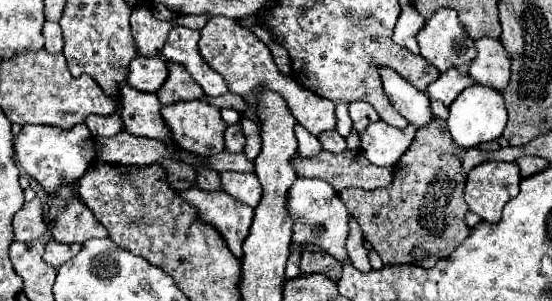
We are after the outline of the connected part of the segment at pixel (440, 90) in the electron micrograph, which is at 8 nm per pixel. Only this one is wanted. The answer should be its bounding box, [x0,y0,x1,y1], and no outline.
[428,68,476,106]

